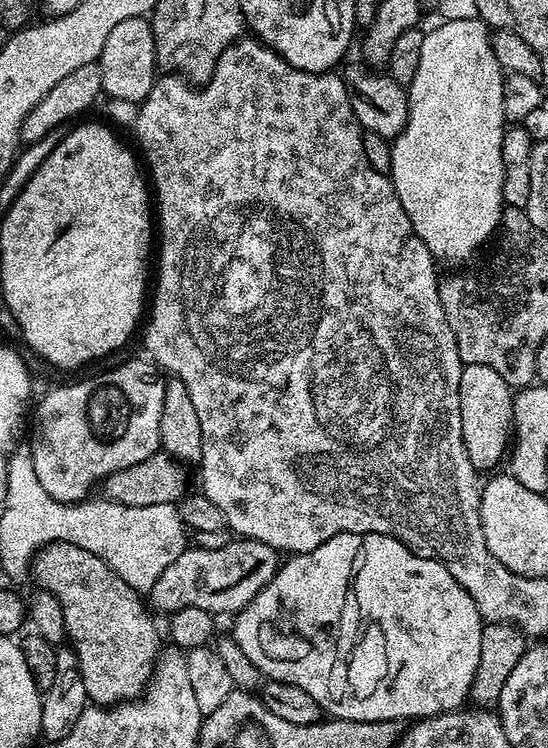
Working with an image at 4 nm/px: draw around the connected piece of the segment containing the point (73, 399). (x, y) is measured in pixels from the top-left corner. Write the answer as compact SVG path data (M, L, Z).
M128 360L89 380L52 388L41 398L40 405L35 405L36 429L30 432L32 465L50 498L63 504L79 504L89 499L88 491L110 474L161 451L164 380L157 365L144 360Z

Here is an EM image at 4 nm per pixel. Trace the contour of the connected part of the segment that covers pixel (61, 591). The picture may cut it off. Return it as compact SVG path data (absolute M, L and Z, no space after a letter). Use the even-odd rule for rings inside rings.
M56 540L55 542L53 542L53 544L45 544L43 548L39 549L39 551L37 551L35 555L33 555L30 561L30 576L31 579L34 578L37 580L35 583L39 585L39 587L46 589L46 591L48 591L50 594L54 594L54 598L58 598L58 602L62 604L62 614L64 615L64 621L66 622L66 630L64 631L64 635L66 637L67 643L70 645L72 649L72 653L74 653L78 658L78 666L80 667L80 673L82 674L82 678L86 682L86 694L88 695L89 701L91 701L91 703L96 706L115 706L124 703L124 701L126 700L136 699L136 697L139 696L145 688L147 688L148 680L152 676L152 666L156 662L156 657L159 656L162 651L162 643L160 644L160 636L162 640L161 629L159 632L159 630L156 629L155 622L152 621L150 617L148 617L149 609L146 607L146 604L146 609L144 609L144 604L142 601L140 601L143 600L141 593L137 592L135 588L132 588L130 585L128 585L127 582L124 581L124 579L118 578L118 574L114 574L114 570L110 570L110 566L106 566L106 562L102 562L102 558L98 558L94 554L90 554L90 550L82 550L82 546L74 546L70 542L62 542L61 540Z

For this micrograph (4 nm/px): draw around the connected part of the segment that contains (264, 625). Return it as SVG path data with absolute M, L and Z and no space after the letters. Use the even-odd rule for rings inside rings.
M343 532L343 533L342 533L342 534L338 534L338 535L337 535L337 536L335 536L335 537L334 537L334 538L330 538L330 539L329 539L329 540L328 540L328 541L327 541L327 542L325 542L325 544L323 544L323 545L322 545L322 546L318 546L318 547L317 547L317 548L315 548L315 549L314 549L314 550L310 550L310 551L309 551L309 552L297 552L297 553L295 553L295 554L292 554L292 555L289 555L289 556L288 556L288 557L287 557L287 559L285 559L285 560L284 560L284 561L283 561L283 563L281 563L281 565L280 565L280 567L279 567L279 568L277 568L277 570L276 570L276 573L275 573L275 574L274 574L274 578L273 578L273 579L272 579L272 581L270 581L270 582L269 582L269 583L268 583L268 584L267 584L267 586L266 586L266 587L265 587L265 588L263 588L263 590L261 590L261 592L260 592L260 593L259 593L259 594L258 594L258 595L256 595L256 596L255 596L255 598L254 598L254 599L252 599L252 600L251 600L251 602L249 602L249 604L247 604L247 606L245 606L245 608L244 608L244 609L242 609L242 611L240 611L240 612L238 612L238 613L235 613L235 616L234 616L234 619L233 619L233 620L236 620L236 621L234 621L234 622L233 622L233 624L232 624L232 629L230 629L230 635L231 635L231 637L232 637L232 639L233 639L233 640L236 640L236 641L237 641L237 642L238 642L238 646L240 646L240 647L241 647L241 648L242 648L242 654L246 654L246 658L250 658L250 662L254 662L254 666L255 666L255 667L256 667L256 668L257 668L257 669L258 669L258 670L259 670L259 671L260 671L260 674L261 674L261 677L264 677L264 678L267 678L267 679L270 679L270 680L277 680L277 681L278 681L278 682L286 682L286 683L287 683L287 684L289 684L289 685L290 685L290 686L298 686L298 690L306 690L306 694L310 694L310 698L314 698L314 702L318 702L318 706L319 706L319 707L320 707L320 710L321 710L321 713L324 713L324 714L327 714L327 715L328 715L328 716L329 716L329 717L332 717L332 718L335 718L335 719L337 719L337 720L353 720L353 721L354 721L354 722L378 722L378 721L379 721L379 720L398 720L398 721L404 721L404 722L415 722L415 721L417 721L417 720L419 720L419 719L421 719L421 718L427 718L427 717L430 717L430 716L437 716L437 715L438 715L438 713L440 713L440 712L454 712L454 711L457 711L457 709L459 709L459 708L460 708L460 707L461 707L461 705L463 705L463 704L460 704L460 703L462 703L462 702L463 702L463 700L465 700L465 701L467 701L467 700L468 700L468 699L469 699L469 696L470 696L470 693L471 693L471 690L472 690L472 683L473 683L473 682L474 682L474 674L475 674L475 673L476 673L476 671L477 671L477 670L478 670L478 662L479 662L479 661L480 661L480 655L481 655L481 654L482 654L482 630L483 630L483 629L484 629L484 625L485 625L485 623L486 623L486 621L485 621L485 620L484 620L484 619L482 619L482 618L481 618L481 617L480 617L480 611L478 611L478 609L476 609L476 607L475 607L475 606L474 606L474 598L470 598L470 594L466 594L466 590L462 590L462 586L460 586L460 585L459 585L459 584L458 584L458 582L457 582L457 581L456 581L456 579L455 579L455 578L454 578L454 574L450 574L450 570L446 570L446 566L442 566L442 562L438 562L438 561L437 561L437 560L431 560L431 559L430 559L430 558L422 558L422 557L421 557L421 556L420 556L420 555L419 555L419 554L417 554L417 552L411 552L411 550L409 550L409 549L408 549L408 548L407 548L407 546L405 546L405 545L404 545L404 543L403 543L403 542L401 542L401 541L400 541L400 540L399 540L399 539L398 539L398 538L394 538L394 537L393 537L393 536L387 536L387 535L386 535L386 534L370 534L370 533L369 533L369 532ZM360 542L362 542L362 548L364 548L364 554L366 554L366 582L368 582L368 584L366 584L366 588L368 588L368 600L372 600L372 604L374 604L374 606L372 606L372 608L374 608L374 622L382 622L382 624L374 624L374 628L370 628L370 632L368 632L368 638L366 638L366 646L374 646L374 644L376 644L376 646L378 646L378 642L380 642L380 654L382 654L382 656L380 656L380 658L384 658L384 660L380 660L380 666L378 666L378 664L376 664L376 666L364 666L364 668L362 668L362 666L352 666L352 672L350 672L350 674L352 674L352 678L358 678L358 680L360 680L360 682L348 682L348 684L346 684L346 682L342 682L342 680L334 680L334 684L332 684L332 682L326 682L326 678L324 678L324 676L326 676L326 668L330 668L330 664L328 664L328 662L330 662L330 658L332 658L332 628L334 628L334 618L336 618L336 614L338 614L338 608L340 608L340 602L342 602L342 596L344 596L344 588L346 588L346 578L348 578L348 572L350 572L350 566L352 566L352 560L354 560L354 554L356 554L356 550L358 550L358 546L360 546Z

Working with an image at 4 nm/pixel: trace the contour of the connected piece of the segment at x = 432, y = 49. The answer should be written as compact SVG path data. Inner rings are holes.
M477 18L470 22L450 22L449 20L437 23L437 28L428 28L424 33L422 42L422 55L418 57L418 70L414 74L414 82L407 85L408 94L408 121L392 145L392 171L390 179L394 190L398 194L398 202L402 202L402 210L406 210L406 218L410 218L410 226L426 242L430 254L437 261L445 260L452 266L460 266L463 260L468 260L488 239L493 239L494 233L499 229L500 220L504 216L505 203L502 194L502 138L506 131L504 118L504 78L505 71L500 67L498 58L494 58L490 29L483 20Z

